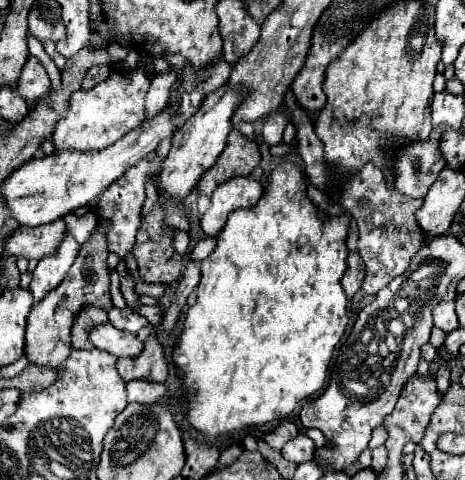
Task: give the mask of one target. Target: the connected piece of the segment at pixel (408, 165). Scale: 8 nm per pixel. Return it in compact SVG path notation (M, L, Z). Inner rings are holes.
M442 131L430 133L428 141L416 141L416 145L408 145L404 153L400 153L400 161L396 161L396 189L406 197L422 199L428 193L432 181L436 181L438 173L446 167L444 157L436 145Z

